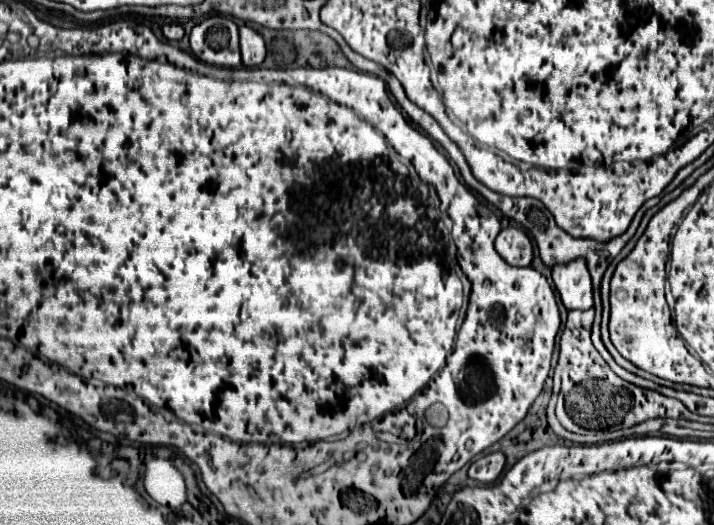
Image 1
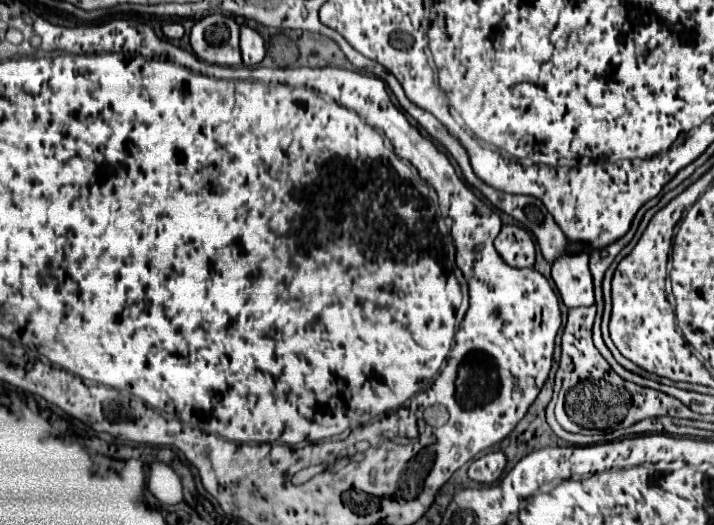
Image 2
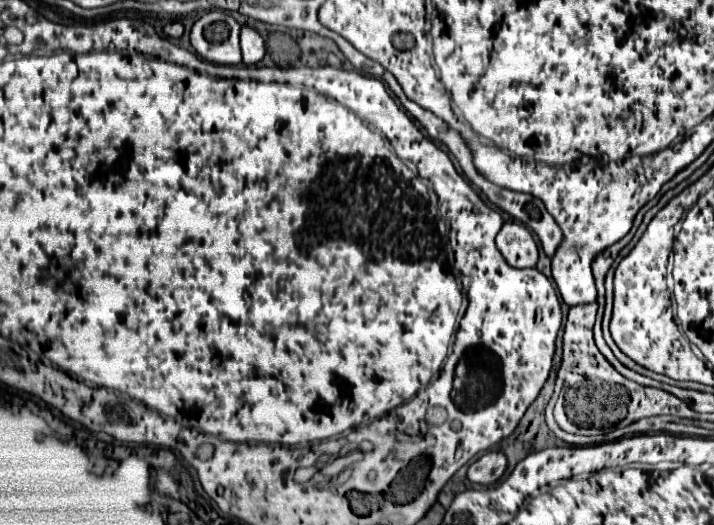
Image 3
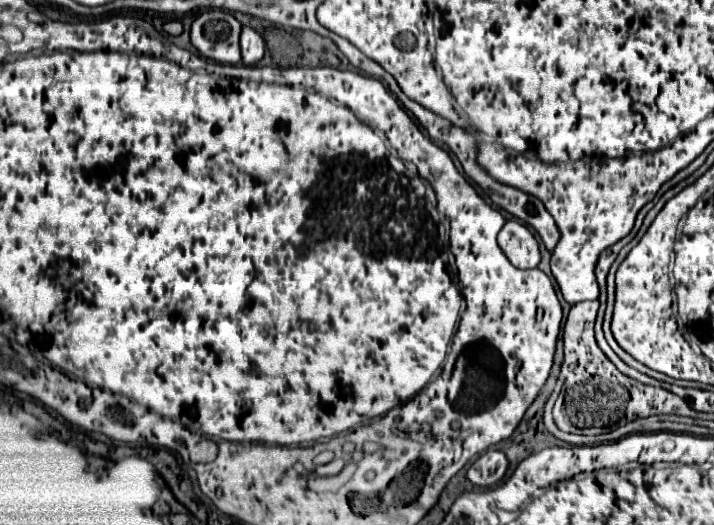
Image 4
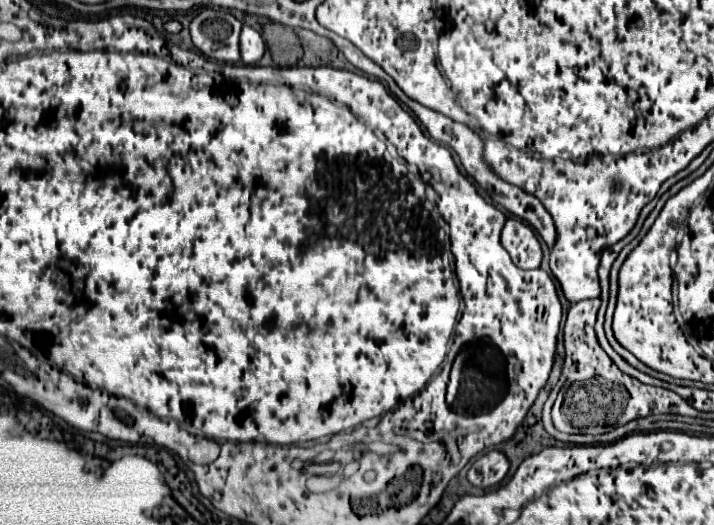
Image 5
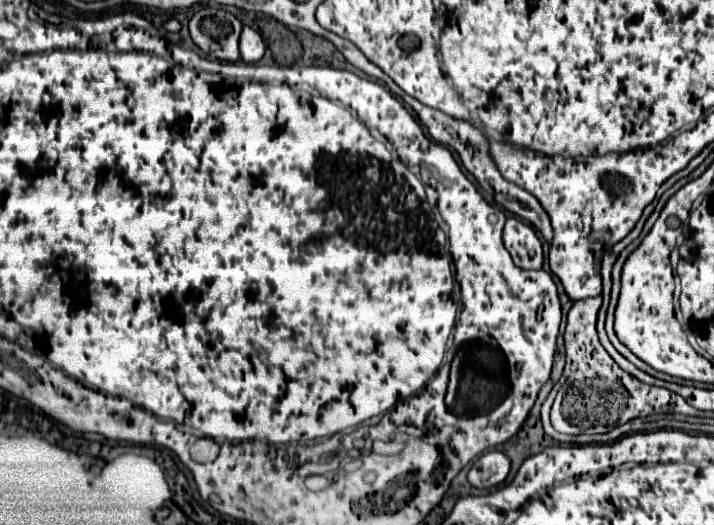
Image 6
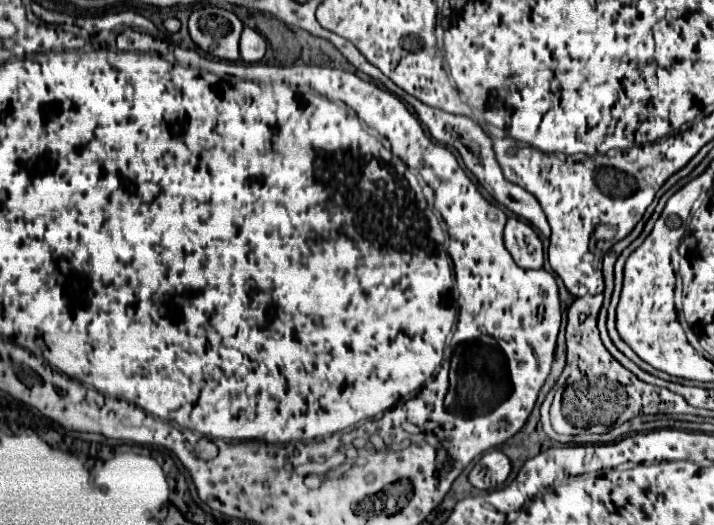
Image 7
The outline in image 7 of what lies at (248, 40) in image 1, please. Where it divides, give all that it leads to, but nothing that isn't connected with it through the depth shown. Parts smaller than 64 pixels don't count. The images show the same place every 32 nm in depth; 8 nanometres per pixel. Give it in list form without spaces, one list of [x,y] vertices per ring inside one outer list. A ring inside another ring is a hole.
[[[244,28],[240,38],[240,59],[243,62],[258,62],[266,54],[266,40],[252,28]]]

